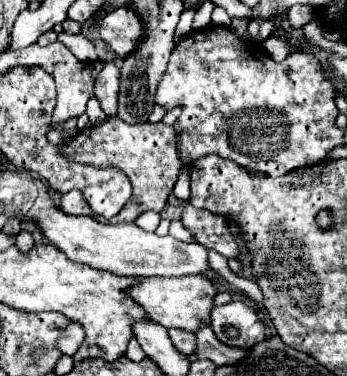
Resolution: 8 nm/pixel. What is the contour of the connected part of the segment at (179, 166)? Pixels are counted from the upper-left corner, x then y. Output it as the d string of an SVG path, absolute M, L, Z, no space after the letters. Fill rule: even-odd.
M109 117L103 125L87 127L79 131L67 145L63 145L63 153L79 163L97 165L97 167L117 167L121 169L131 185L133 195L125 203L125 207L109 221L123 223L135 221L137 215L145 211L163 211L169 193L173 191L179 175L183 173L183 161L177 151L177 131L163 123L125 123L119 117Z

